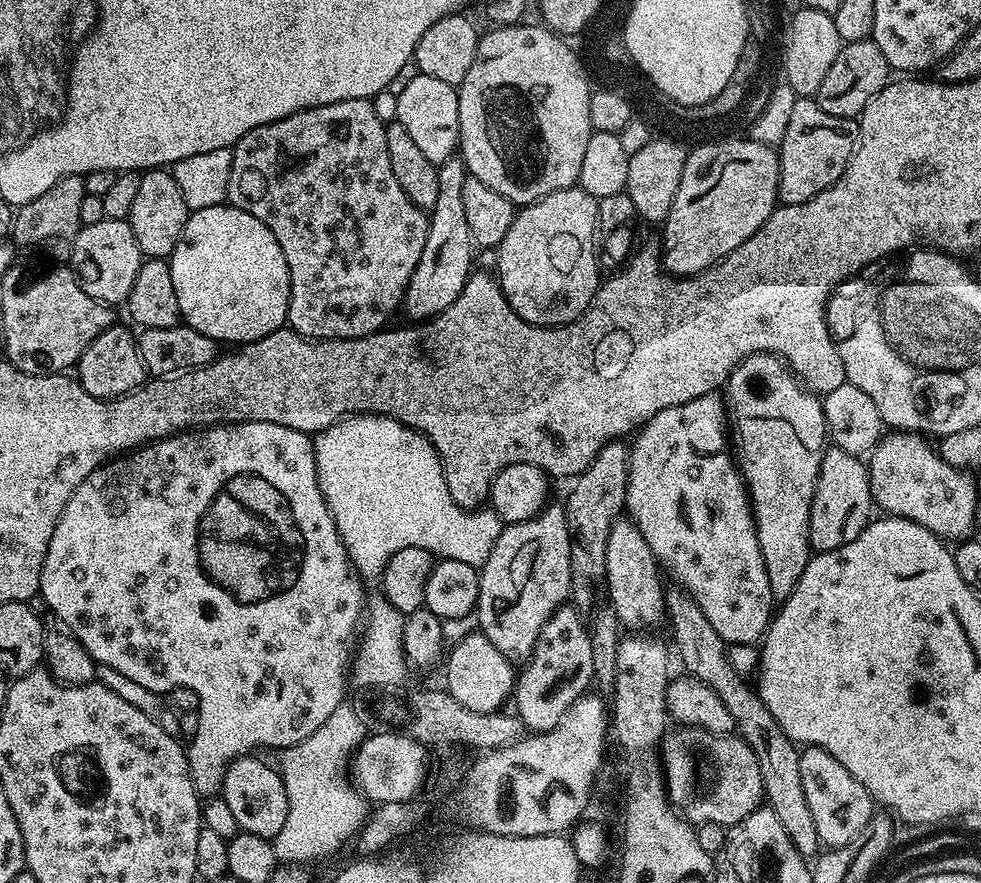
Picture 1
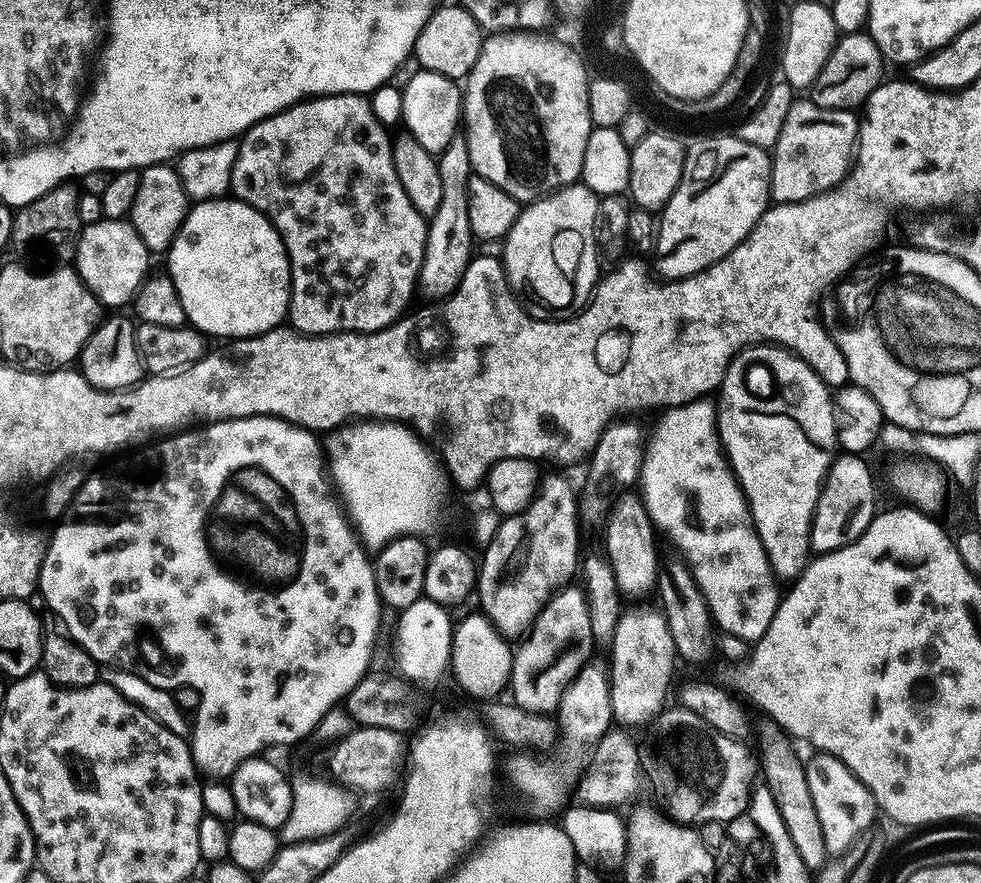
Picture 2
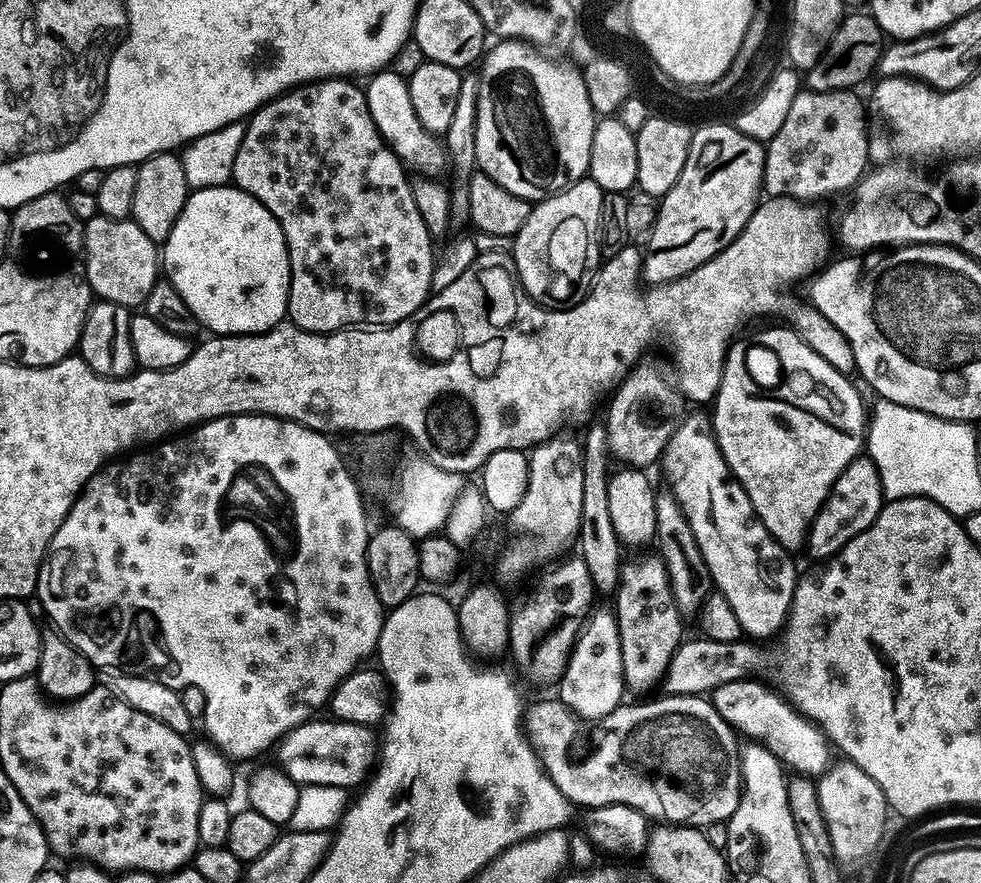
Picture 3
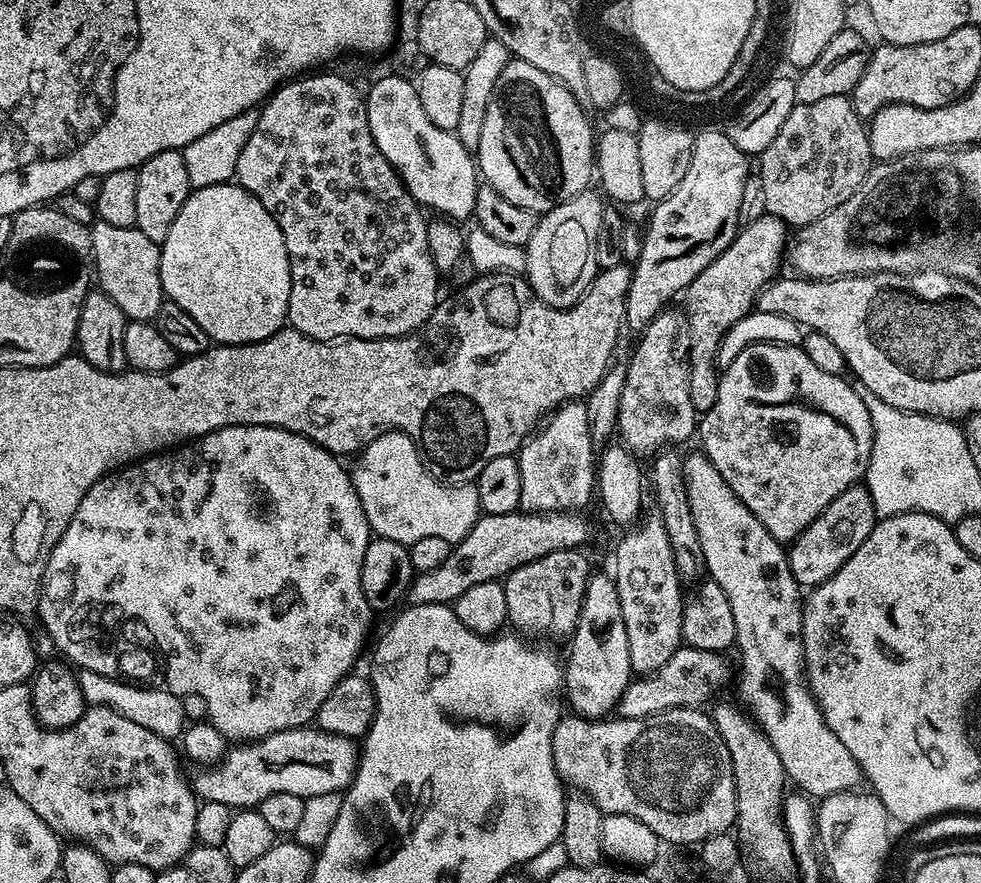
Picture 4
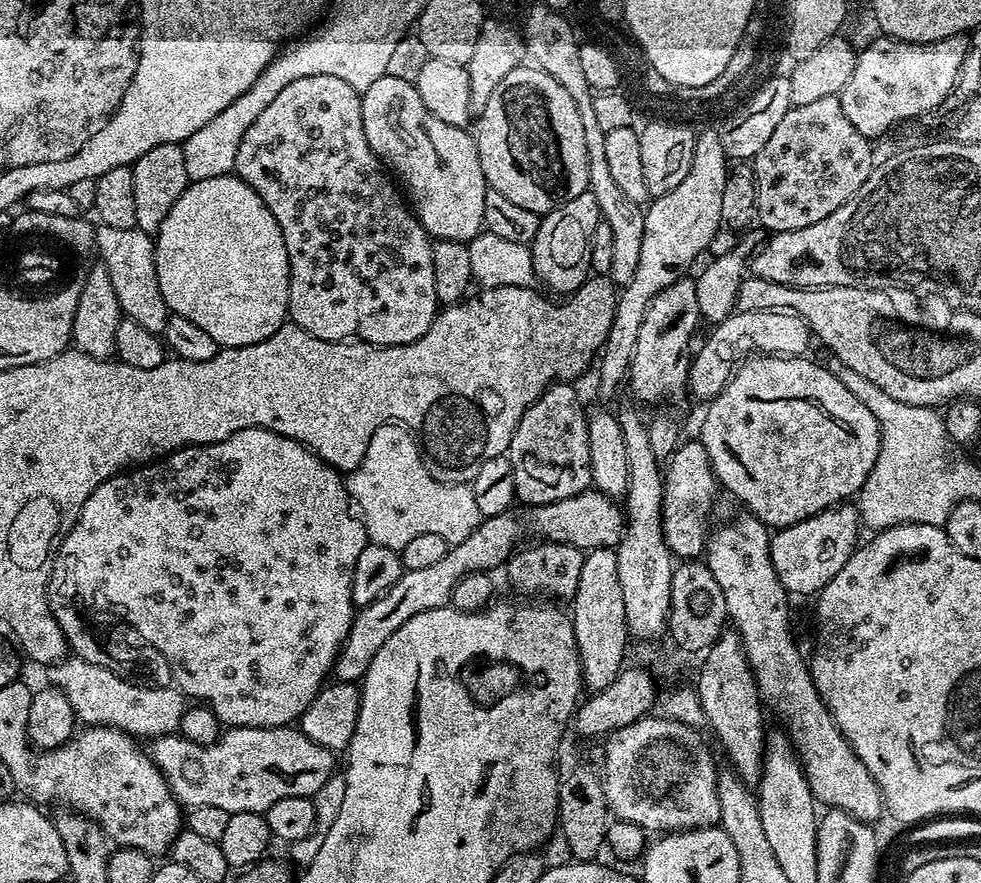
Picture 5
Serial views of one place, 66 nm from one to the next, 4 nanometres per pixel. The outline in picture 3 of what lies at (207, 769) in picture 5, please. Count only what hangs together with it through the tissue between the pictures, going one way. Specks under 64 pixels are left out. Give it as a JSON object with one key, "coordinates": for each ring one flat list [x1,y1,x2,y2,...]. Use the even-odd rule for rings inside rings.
{"coordinates":[[313,718,306,724,298,725,296,728,293,728,283,740,279,741,279,767,297,786,321,784,327,788,352,790,352,787,354,787,355,784,361,783,360,785,363,785,366,777,373,771,374,761,378,756,377,733,375,736,375,734,371,732,373,729,366,724,349,724,340,718,331,718,332,720,320,719,321,718]]}

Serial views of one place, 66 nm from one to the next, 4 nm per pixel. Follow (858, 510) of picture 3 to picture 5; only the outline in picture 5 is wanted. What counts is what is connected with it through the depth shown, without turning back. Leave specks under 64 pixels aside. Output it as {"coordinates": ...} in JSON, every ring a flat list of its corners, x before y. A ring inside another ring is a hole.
{"coordinates":[[840,502,816,516,800,520,787,530,777,531,770,540,770,554,784,589,790,594,797,592,800,596,815,597,852,557,858,547,856,531,861,528,857,505]]}

